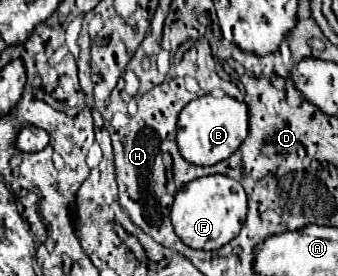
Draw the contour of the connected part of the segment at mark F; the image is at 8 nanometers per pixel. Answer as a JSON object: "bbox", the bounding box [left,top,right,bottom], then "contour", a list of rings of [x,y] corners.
{"bbox":[172,174,246,250],"contour":[[[224,174],[202,176],[182,186],[172,204],[172,224],[178,238],[198,250],[218,250],[238,236],[246,222],[246,192],[240,182]]]}

